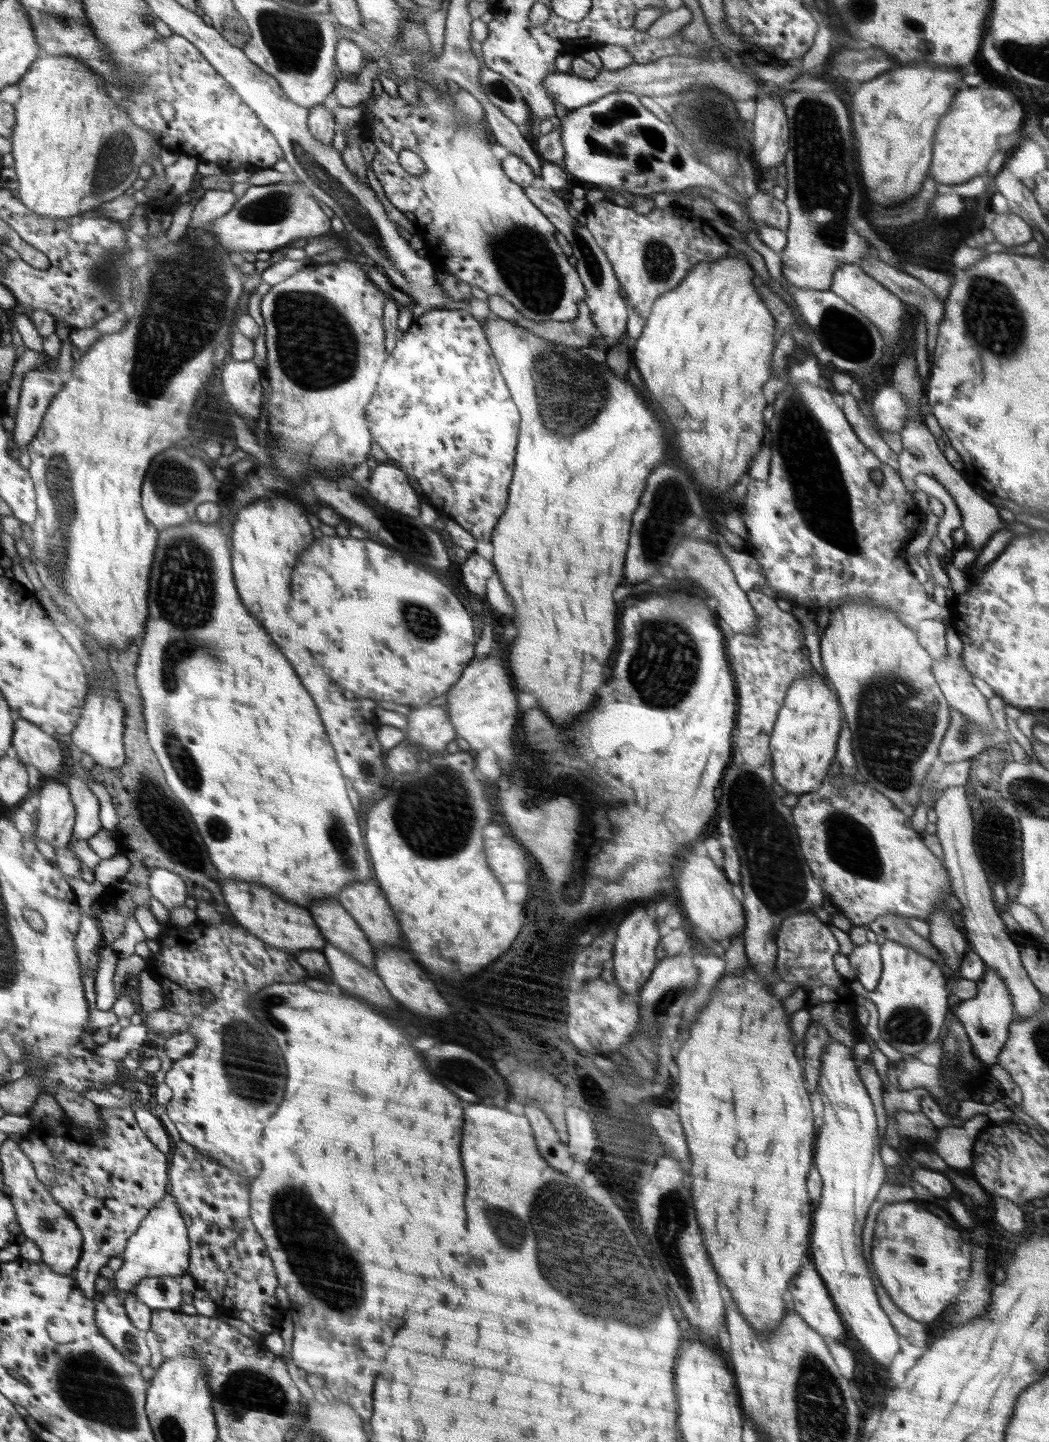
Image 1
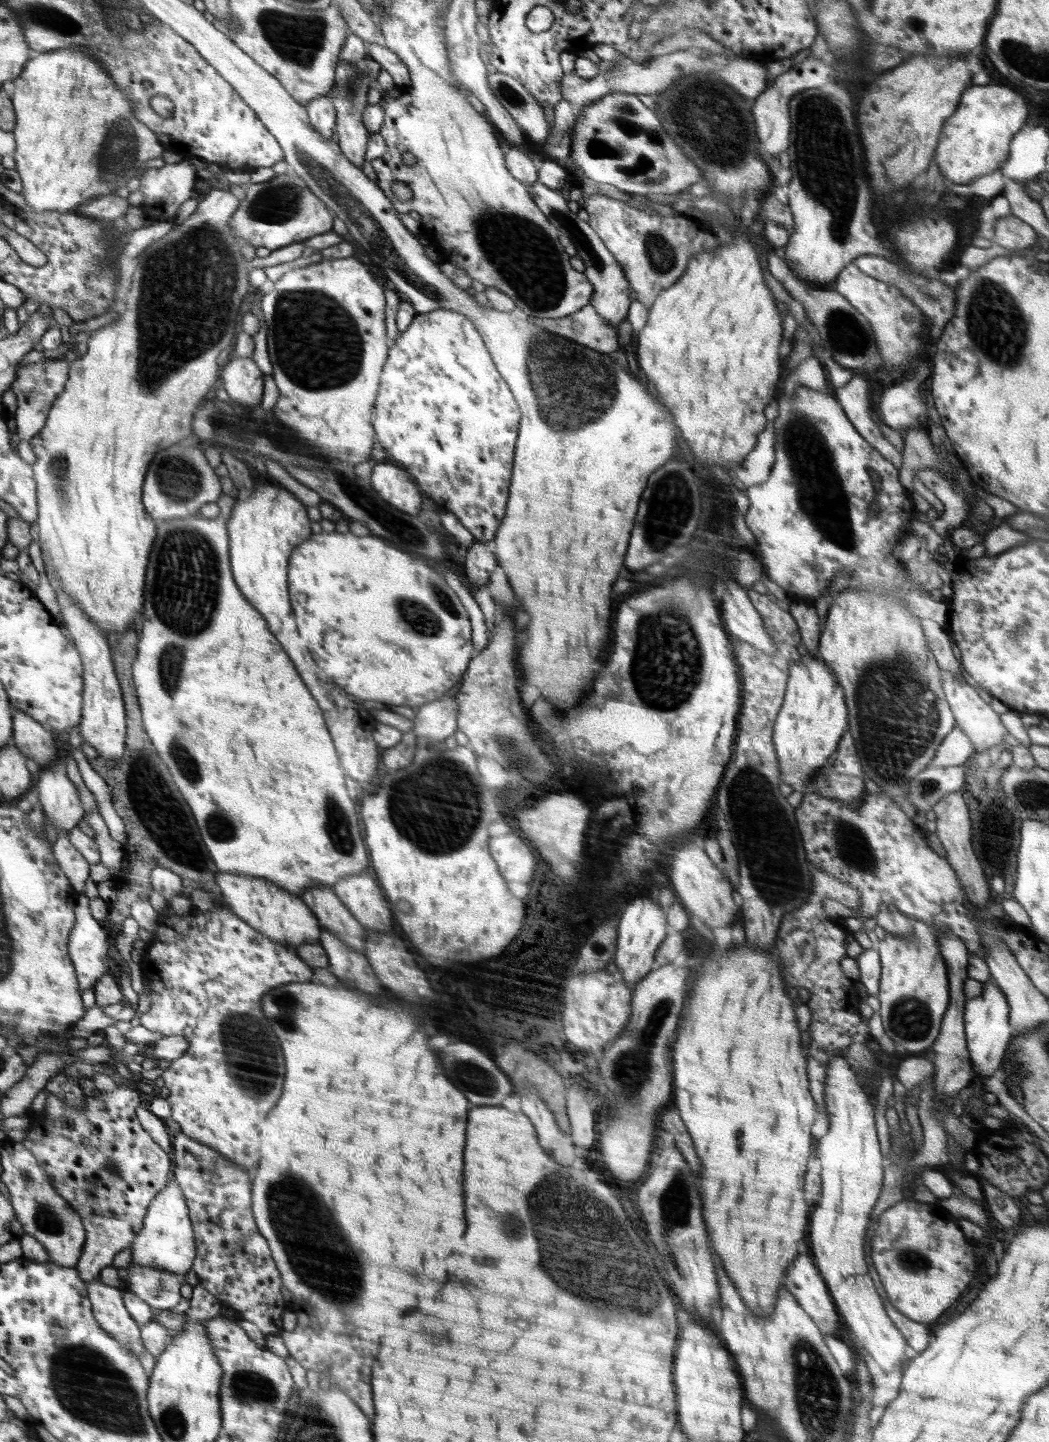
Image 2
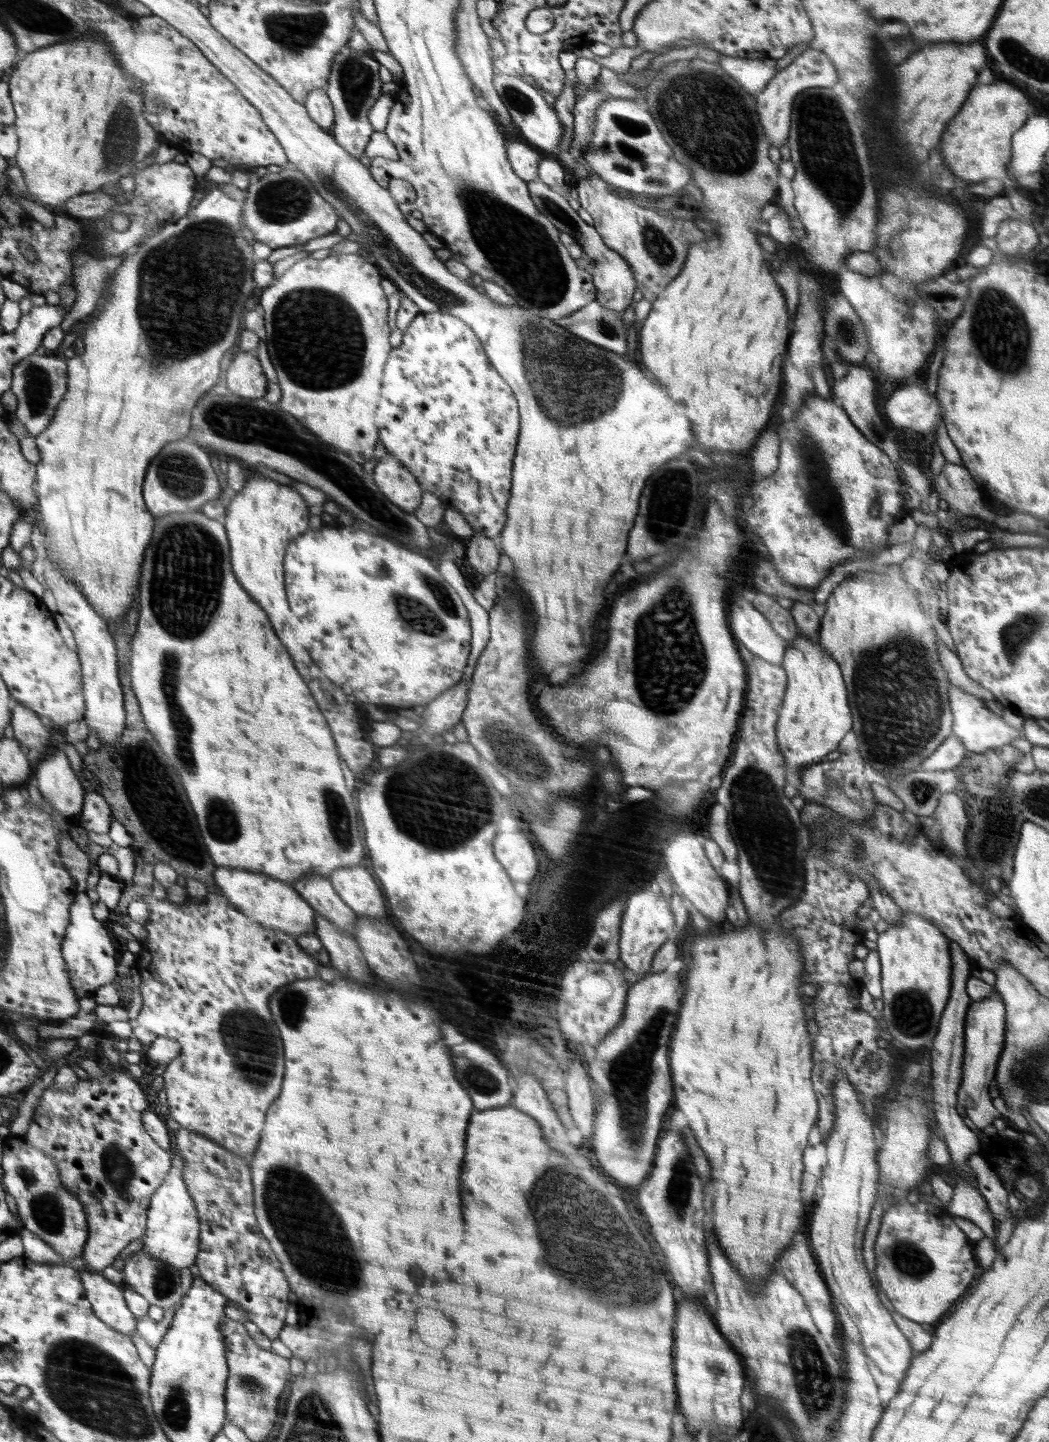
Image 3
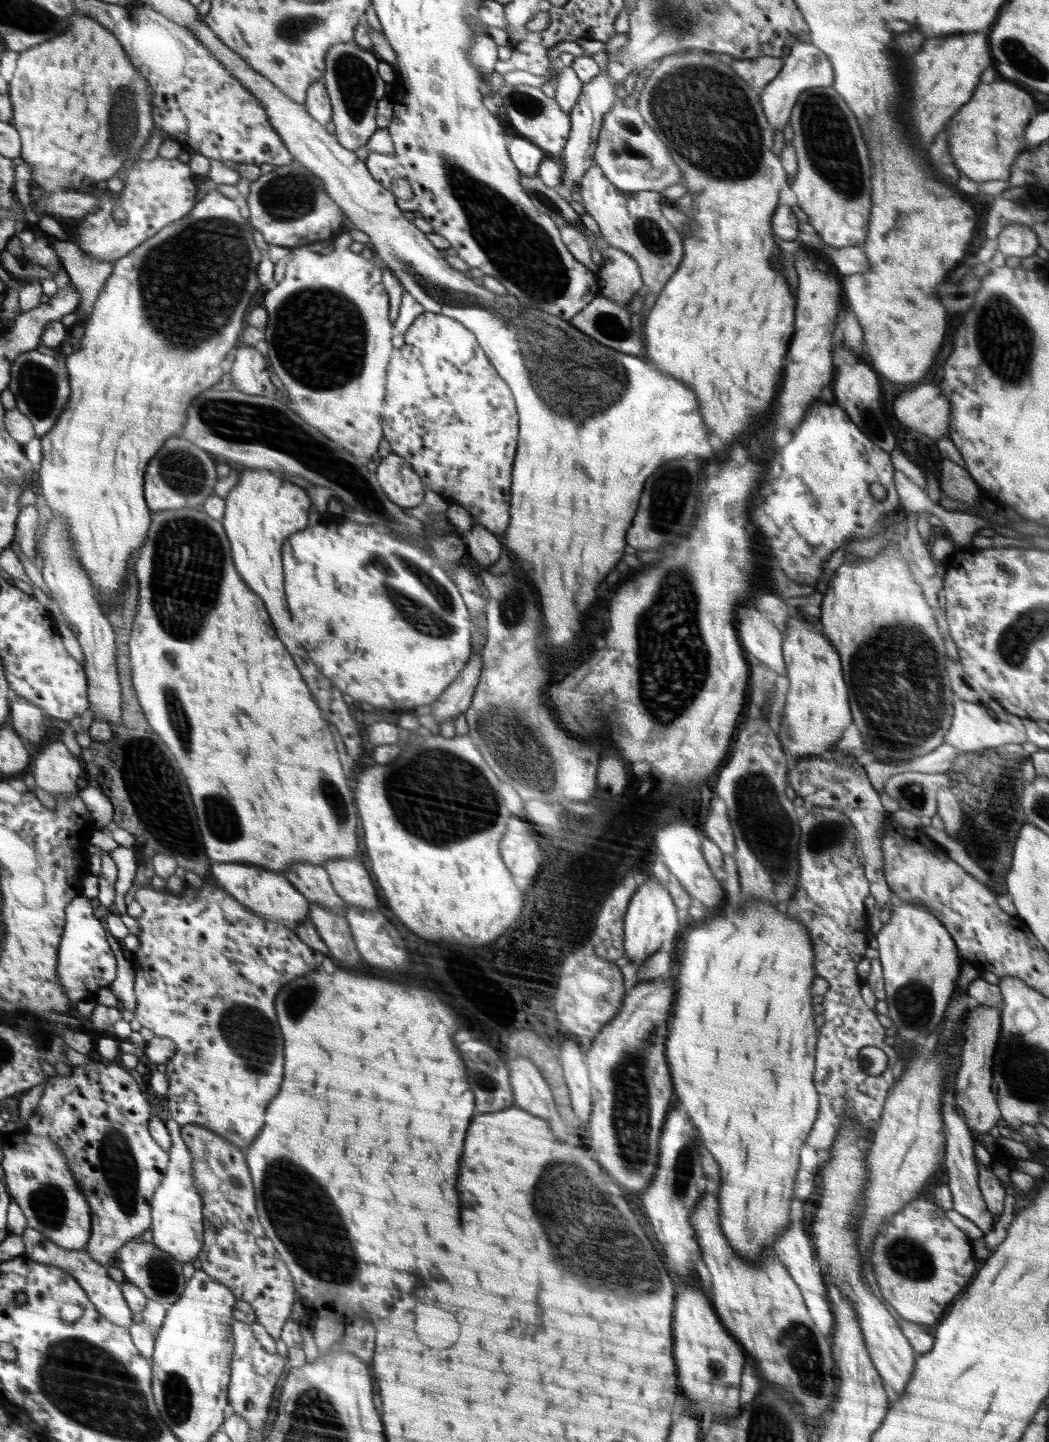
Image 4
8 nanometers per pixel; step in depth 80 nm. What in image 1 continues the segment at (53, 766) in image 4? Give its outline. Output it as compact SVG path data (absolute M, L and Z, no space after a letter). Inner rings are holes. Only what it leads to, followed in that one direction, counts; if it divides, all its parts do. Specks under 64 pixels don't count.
M44 778L44 783L39 790L39 807L35 819L38 821L36 826L36 838L50 844L55 851L68 848L73 834L75 824L76 809L70 800L69 788L66 780L58 778Z

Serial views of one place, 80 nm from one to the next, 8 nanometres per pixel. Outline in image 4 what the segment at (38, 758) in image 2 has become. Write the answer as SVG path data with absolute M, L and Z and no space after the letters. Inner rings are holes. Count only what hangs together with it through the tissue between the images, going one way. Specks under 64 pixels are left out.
M15 695L10 709L11 726L20 738L26 738L30 744L42 744L46 736L43 710L28 698Z

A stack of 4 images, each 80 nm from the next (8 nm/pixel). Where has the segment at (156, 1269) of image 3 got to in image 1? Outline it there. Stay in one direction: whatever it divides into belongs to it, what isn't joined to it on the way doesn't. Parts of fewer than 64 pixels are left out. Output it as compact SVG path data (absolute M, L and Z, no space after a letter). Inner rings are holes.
M151 1276L143 1278L135 1288L134 1294L140 1301L156 1310L177 1310L182 1300L182 1289L176 1278L169 1276Z

